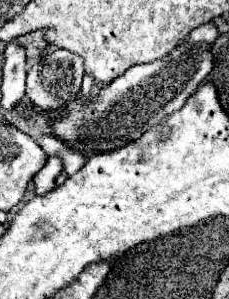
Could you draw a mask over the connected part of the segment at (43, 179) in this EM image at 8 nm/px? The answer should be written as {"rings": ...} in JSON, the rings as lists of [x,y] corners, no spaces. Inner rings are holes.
{"rings":[[[54,156],[48,158],[46,166],[34,176],[34,192],[36,192],[36,196],[44,196],[44,194],[48,194],[50,190],[56,188],[54,180],[56,180],[56,176],[60,174],[60,170],[62,170],[60,160],[54,158]]]}

